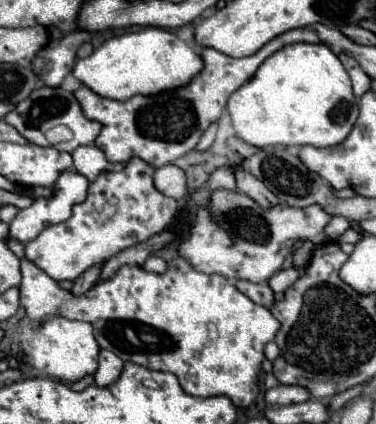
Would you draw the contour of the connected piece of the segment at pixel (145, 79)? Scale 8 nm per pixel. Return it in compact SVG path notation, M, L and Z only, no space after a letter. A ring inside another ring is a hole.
M149 26L137 32L113 36L91 56L77 60L73 76L103 98L129 100L135 94L155 96L155 92L165 92L167 88L183 88L183 84L187 84L187 80L197 76L201 70L203 56L199 56L199 50L187 46L169 30Z

